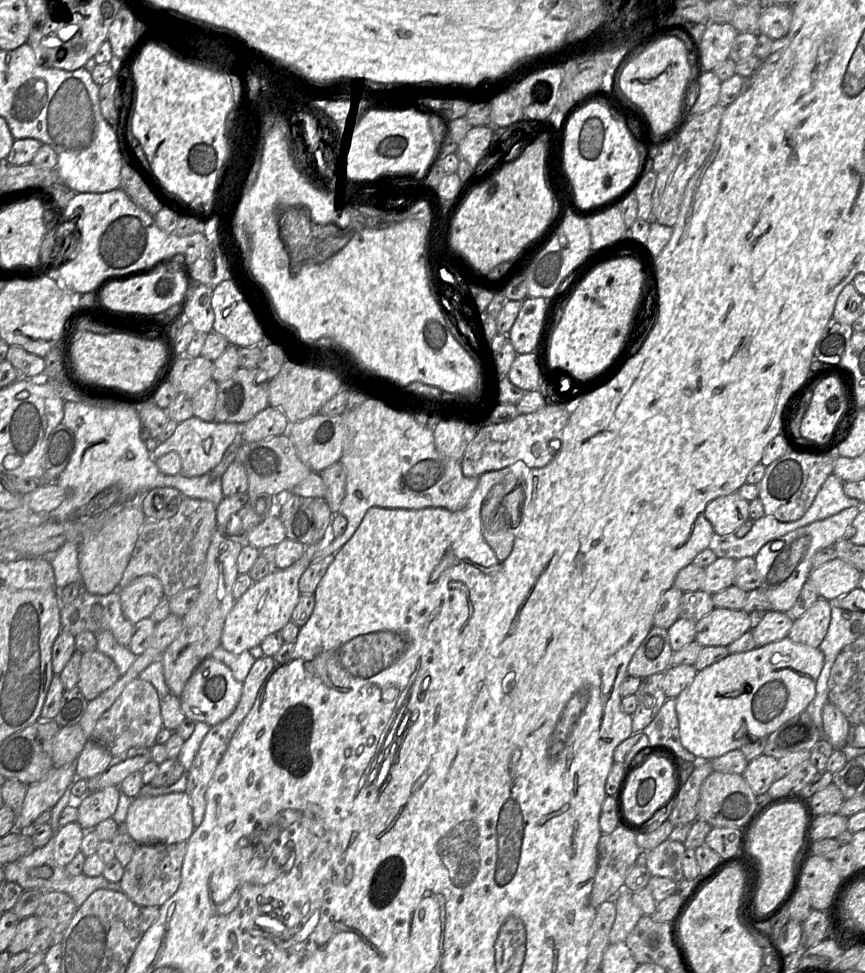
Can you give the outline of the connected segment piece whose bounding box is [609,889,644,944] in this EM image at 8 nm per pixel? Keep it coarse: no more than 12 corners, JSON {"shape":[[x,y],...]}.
{"shape":[[632,893],[614,899],[610,944],[625,942],[644,915]]}

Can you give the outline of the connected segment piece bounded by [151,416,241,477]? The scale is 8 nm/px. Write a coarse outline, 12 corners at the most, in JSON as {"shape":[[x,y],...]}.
{"shape":[[193,416],[151,453],[181,458],[182,474],[209,473],[241,425]]}

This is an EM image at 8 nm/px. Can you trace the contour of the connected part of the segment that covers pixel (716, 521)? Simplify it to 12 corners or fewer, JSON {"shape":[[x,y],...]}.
{"shape":[[738,492],[711,501],[705,516],[718,535],[749,519]]}

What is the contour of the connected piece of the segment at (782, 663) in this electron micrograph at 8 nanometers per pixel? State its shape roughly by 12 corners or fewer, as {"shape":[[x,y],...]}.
{"shape":[[787,636],[729,654],[676,698],[711,761],[805,711],[824,665]]}

